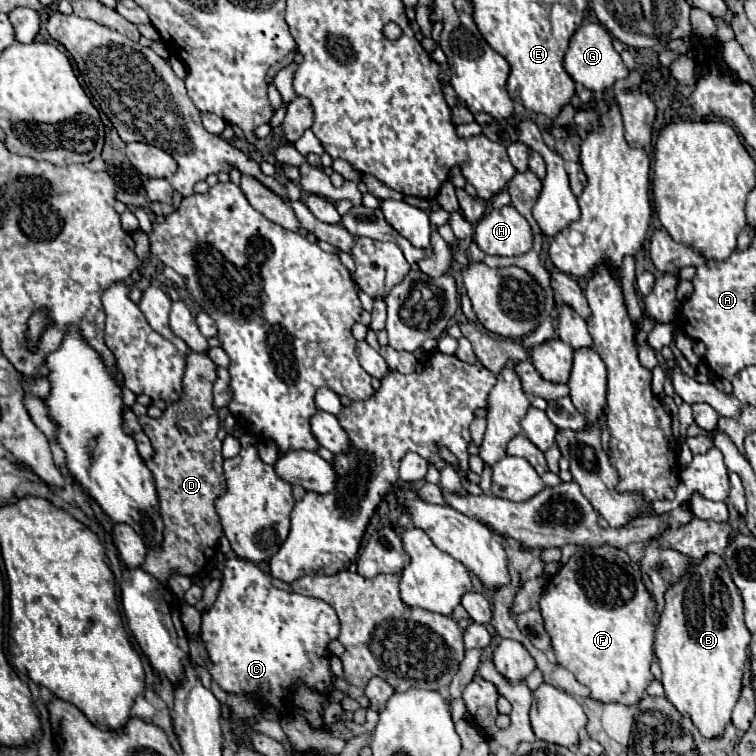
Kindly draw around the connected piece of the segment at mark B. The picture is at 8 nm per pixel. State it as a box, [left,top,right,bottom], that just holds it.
[654,554,750,736]

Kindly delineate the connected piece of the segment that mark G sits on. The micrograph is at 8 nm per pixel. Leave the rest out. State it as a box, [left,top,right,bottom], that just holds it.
[564,22,628,92]

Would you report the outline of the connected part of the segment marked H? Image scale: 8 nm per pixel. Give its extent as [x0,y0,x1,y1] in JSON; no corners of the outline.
[474,206,532,256]

